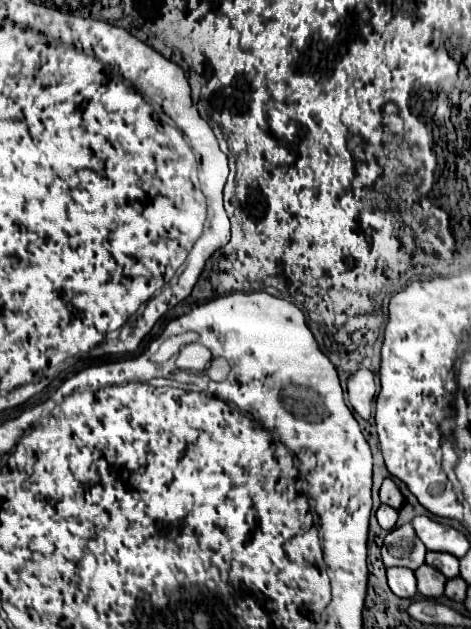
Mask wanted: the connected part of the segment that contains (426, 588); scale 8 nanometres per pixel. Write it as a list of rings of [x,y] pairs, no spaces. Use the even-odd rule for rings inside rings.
[[[423,564],[421,568],[415,570],[415,576],[417,576],[417,590],[421,596],[425,596],[425,598],[443,596],[447,578],[441,572],[437,572],[433,566]]]

